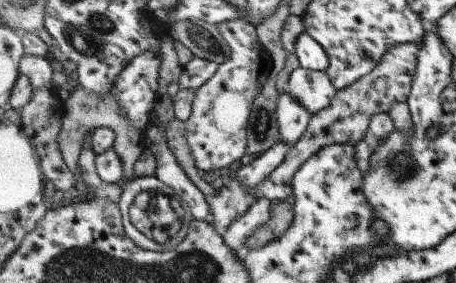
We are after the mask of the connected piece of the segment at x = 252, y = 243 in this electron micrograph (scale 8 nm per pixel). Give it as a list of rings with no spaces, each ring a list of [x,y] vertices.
[[[274,201],[271,205],[271,218],[244,244],[247,249],[259,248],[266,245],[270,240],[278,239],[294,221],[292,201]]]

